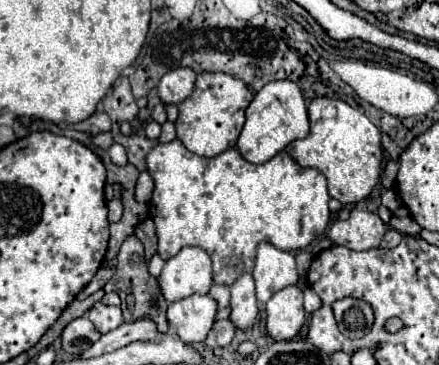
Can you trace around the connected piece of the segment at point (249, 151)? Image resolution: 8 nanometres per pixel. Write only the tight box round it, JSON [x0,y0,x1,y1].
[237,80,309,164]

